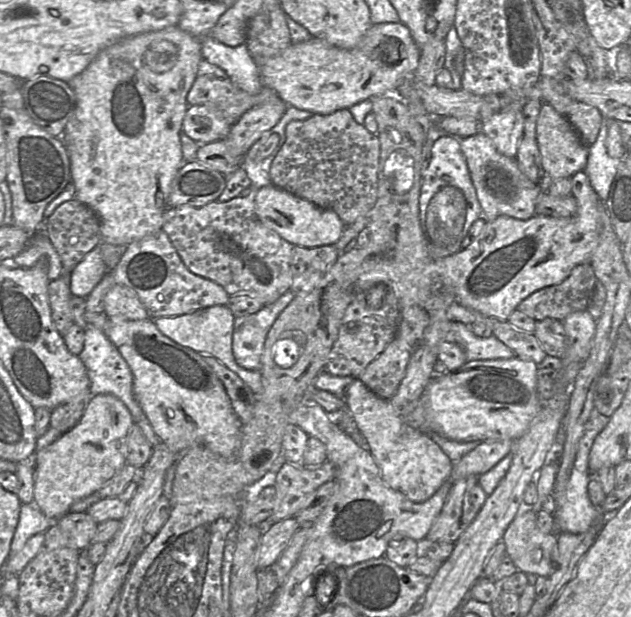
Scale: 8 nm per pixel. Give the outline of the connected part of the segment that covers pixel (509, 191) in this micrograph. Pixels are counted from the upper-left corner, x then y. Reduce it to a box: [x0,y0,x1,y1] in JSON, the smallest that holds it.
[459,130,553,220]

